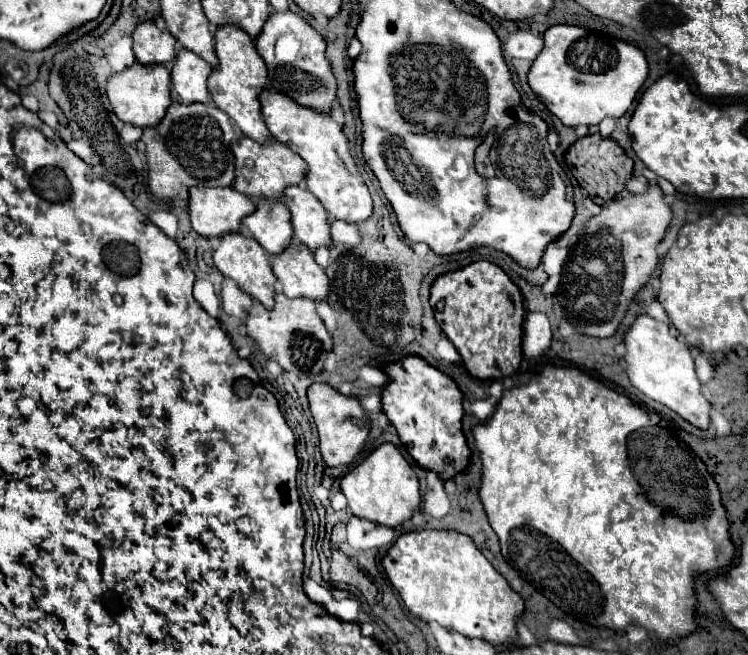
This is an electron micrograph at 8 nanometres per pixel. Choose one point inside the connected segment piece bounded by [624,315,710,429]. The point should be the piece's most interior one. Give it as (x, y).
(659, 364)

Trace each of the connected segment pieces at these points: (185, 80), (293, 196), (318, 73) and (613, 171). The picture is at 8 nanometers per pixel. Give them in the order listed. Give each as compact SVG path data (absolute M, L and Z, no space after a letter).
M180 47L176 51L176 61L172 61L172 99L178 103L210 103L206 89L206 79L212 67L196 53Z
M290 185L280 197L280 201L290 209L292 213L292 227L294 237L300 239L310 249L316 249L318 245L330 243L330 221L328 213L324 213L324 207L308 189L300 185Z
M274 11L254 43L268 65L268 81L274 89L290 95L304 107L330 111L336 99L336 79L330 71L330 61L324 57L324 39L304 17L292 11Z
M588 135L584 139L580 139L578 143L574 143L566 155L566 165L570 169L570 173L574 175L574 179L578 181L578 185L588 193L588 197L598 203L604 205L608 199L612 199L616 193L620 193L624 189L624 183L632 177L632 159L624 153L624 149L608 137L608 141L600 135Z

